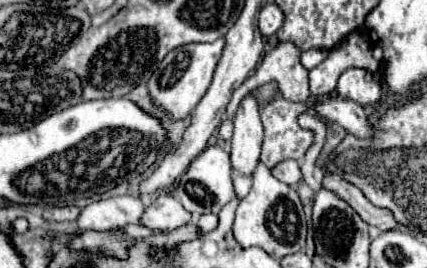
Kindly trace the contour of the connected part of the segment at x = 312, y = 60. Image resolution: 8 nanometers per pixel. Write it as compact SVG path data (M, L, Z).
M307 50L307 52L301 52L301 64L311 70L315 68L317 64L321 64L321 60L327 58L327 50Z

